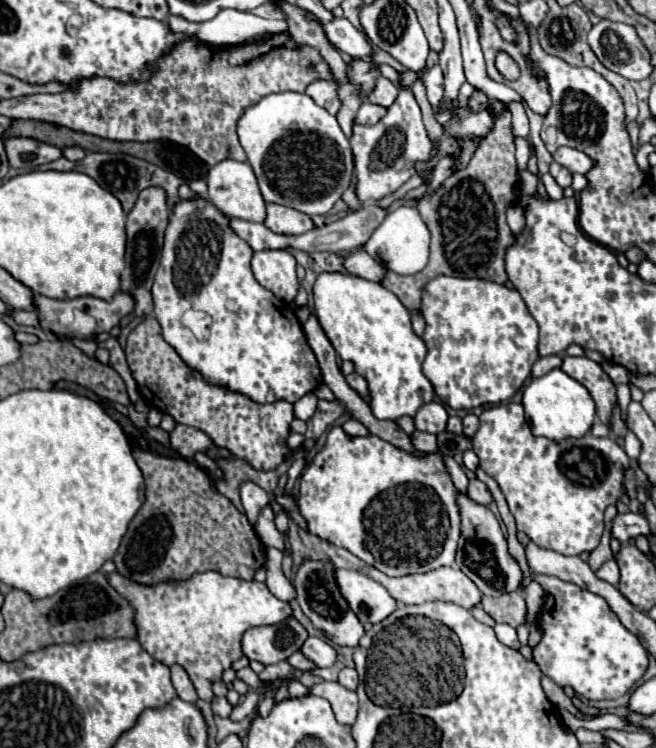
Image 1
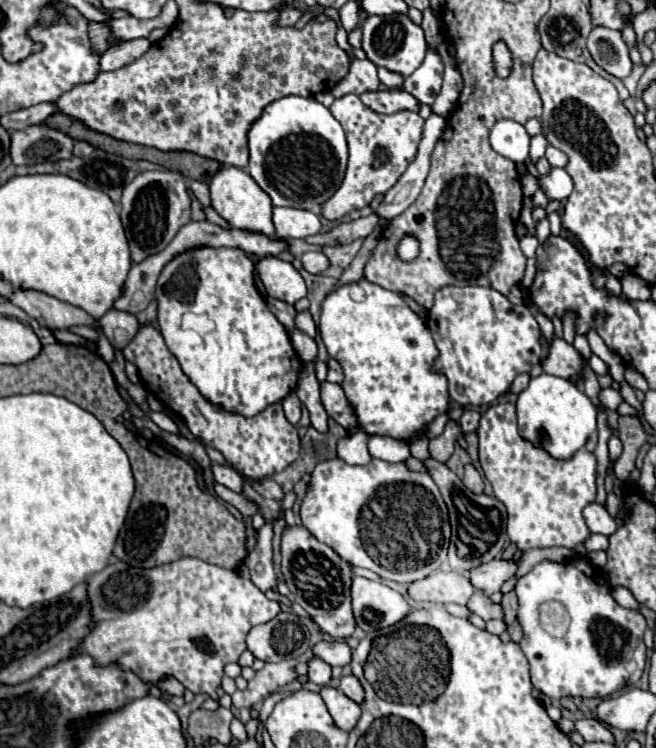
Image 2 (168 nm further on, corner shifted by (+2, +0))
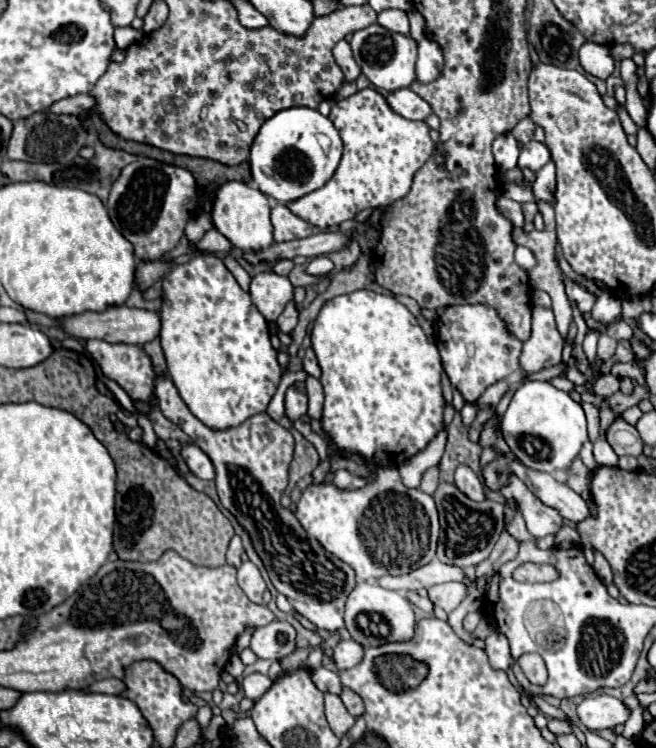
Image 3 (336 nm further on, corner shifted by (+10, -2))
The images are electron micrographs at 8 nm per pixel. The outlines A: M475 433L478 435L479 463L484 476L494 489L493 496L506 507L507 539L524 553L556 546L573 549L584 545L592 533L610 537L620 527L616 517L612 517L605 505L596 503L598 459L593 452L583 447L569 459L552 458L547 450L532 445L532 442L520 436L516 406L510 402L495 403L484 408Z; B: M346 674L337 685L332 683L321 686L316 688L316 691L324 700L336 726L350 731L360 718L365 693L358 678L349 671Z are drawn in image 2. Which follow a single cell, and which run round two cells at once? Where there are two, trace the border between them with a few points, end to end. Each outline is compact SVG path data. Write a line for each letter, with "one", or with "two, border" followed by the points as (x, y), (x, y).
A: two, border (595, 502), (590, 502), (582, 510), (585, 523), (593, 532)
B: two, border (337, 685), (351, 699), (360, 704)

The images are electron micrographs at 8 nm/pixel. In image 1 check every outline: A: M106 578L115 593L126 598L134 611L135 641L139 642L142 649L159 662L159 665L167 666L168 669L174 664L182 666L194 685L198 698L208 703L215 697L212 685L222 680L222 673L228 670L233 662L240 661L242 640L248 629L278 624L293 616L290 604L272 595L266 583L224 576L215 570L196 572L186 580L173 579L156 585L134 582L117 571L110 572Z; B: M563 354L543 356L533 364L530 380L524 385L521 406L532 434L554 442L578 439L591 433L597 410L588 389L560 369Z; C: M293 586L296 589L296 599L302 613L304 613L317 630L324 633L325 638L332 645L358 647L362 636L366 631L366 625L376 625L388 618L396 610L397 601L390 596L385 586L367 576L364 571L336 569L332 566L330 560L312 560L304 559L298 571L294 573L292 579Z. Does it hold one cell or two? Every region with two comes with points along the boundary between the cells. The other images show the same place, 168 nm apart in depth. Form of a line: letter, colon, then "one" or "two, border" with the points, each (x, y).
A: one
B: two, border (559, 367), (554, 367), (543, 375), (530, 379)
C: two, border (335, 570), (334, 575), (341, 594), (347, 601), (351, 611), (364, 626)

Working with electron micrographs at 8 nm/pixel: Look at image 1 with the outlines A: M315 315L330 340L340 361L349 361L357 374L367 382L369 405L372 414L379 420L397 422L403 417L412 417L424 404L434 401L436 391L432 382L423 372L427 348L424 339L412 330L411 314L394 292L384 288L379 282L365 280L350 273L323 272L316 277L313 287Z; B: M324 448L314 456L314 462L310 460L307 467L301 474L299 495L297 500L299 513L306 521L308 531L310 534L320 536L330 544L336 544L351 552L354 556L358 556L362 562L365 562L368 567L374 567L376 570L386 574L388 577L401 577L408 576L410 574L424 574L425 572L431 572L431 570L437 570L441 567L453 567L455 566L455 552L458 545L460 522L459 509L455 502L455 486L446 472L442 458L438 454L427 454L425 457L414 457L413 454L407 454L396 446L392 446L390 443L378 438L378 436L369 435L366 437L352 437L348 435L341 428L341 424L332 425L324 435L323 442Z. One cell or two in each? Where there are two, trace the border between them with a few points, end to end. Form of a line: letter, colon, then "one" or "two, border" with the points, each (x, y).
A: one
B: one

